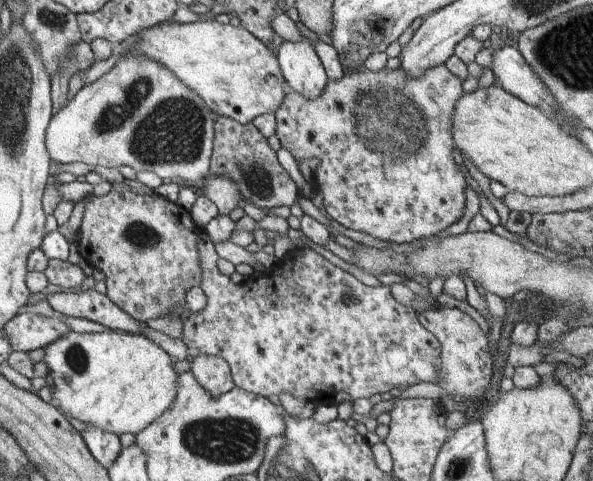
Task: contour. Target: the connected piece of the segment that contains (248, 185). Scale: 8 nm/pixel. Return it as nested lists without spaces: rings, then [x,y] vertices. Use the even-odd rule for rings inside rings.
[[[221,115],[217,117],[215,133],[209,175],[227,176],[229,180],[233,180],[241,192],[243,203],[251,203],[259,209],[291,207],[295,204],[298,187],[279,163],[276,152],[269,146],[268,138],[261,134],[255,124],[239,124]]]

